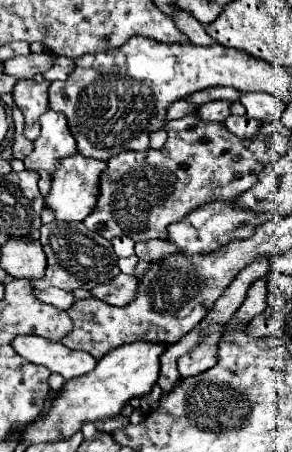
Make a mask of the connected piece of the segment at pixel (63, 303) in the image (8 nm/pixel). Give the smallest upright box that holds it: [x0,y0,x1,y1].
[33,287,73,309]

